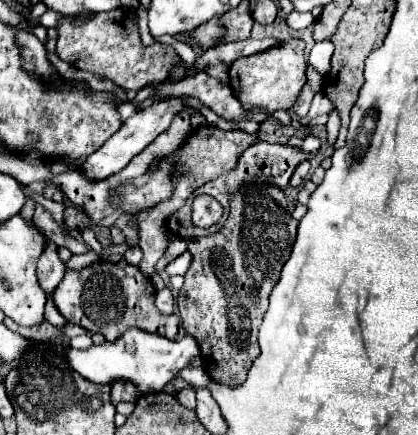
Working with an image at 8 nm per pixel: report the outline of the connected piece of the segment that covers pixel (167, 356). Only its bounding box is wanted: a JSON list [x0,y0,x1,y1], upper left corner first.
[54,328,200,394]

